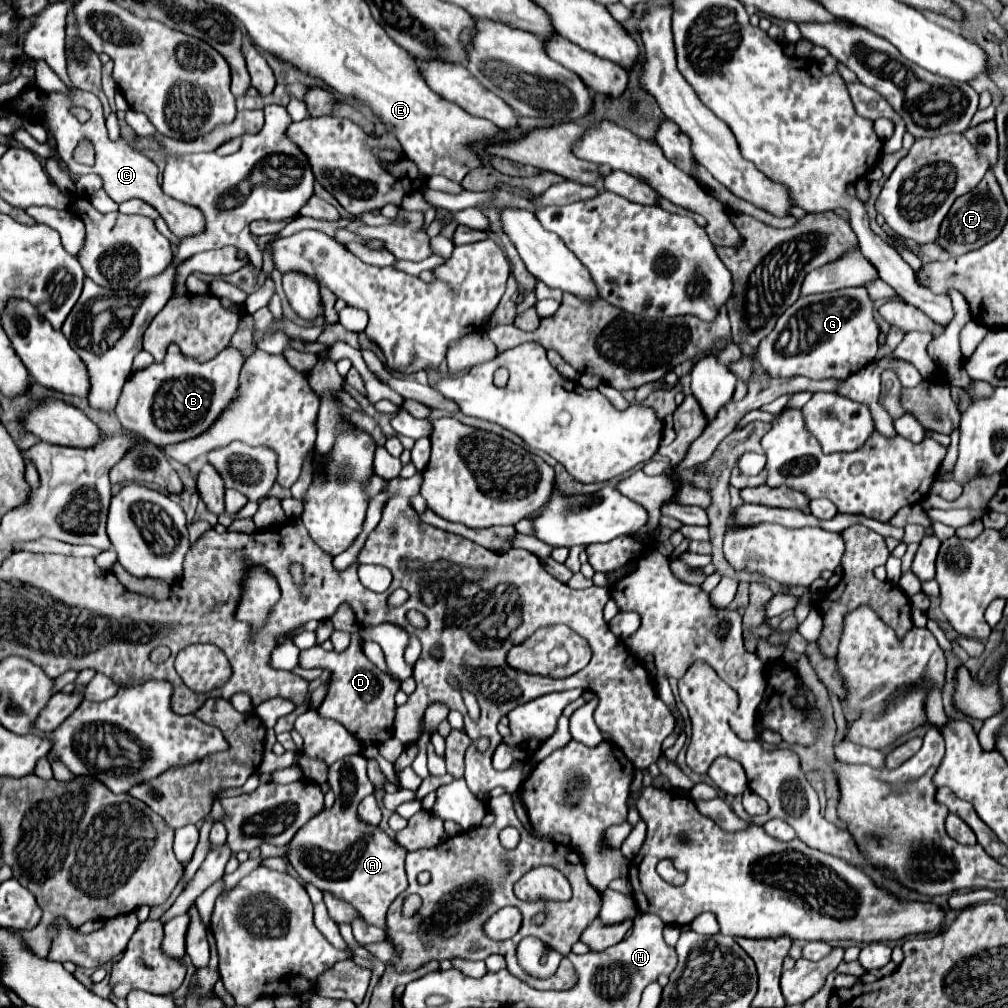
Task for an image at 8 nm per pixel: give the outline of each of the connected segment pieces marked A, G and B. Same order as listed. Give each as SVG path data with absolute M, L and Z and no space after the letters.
M348 755L332 763L328 783L336 789L334 805L300 827L288 843L288 859L306 883L350 903L366 923L384 929L390 903L408 887L404 871L408 851L404 851L404 847L400 847L400 843L388 837L380 827L360 823L360 817L356 815L360 801L374 793L366 775L366 759L362 755Z
M846 287L840 291L800 297L778 319L772 333L768 333L756 347L756 357L742 357L730 365L730 371L744 383L750 383L754 361L768 377L806 375L810 379L838 377L846 379L876 357L878 325L872 317L872 301L864 287Z
M172 345L168 347L162 363L152 363L128 377L116 407L116 415L126 431L142 435L154 445L178 443L182 439L200 435L232 401L242 363L244 355L236 347L226 347L214 359L200 363L198 359L180 355L180 349Z

